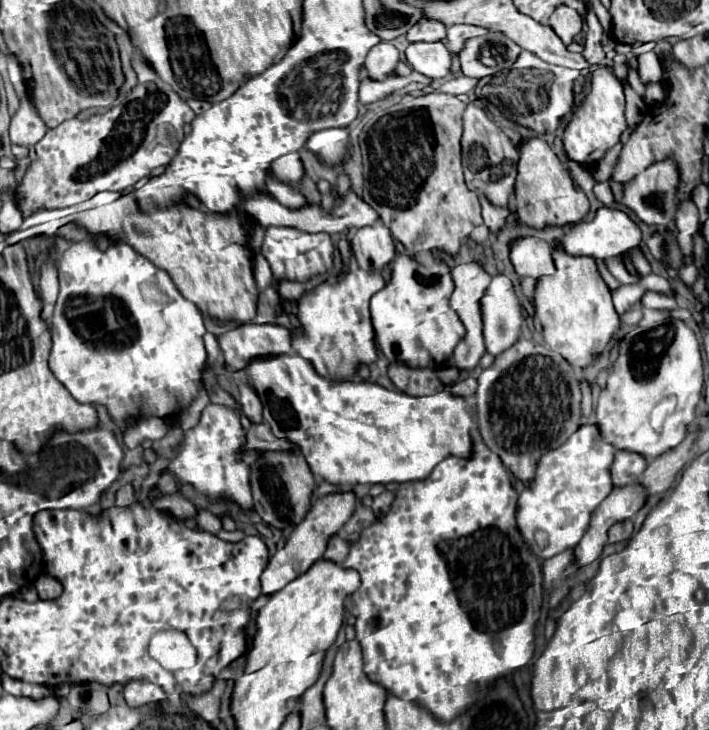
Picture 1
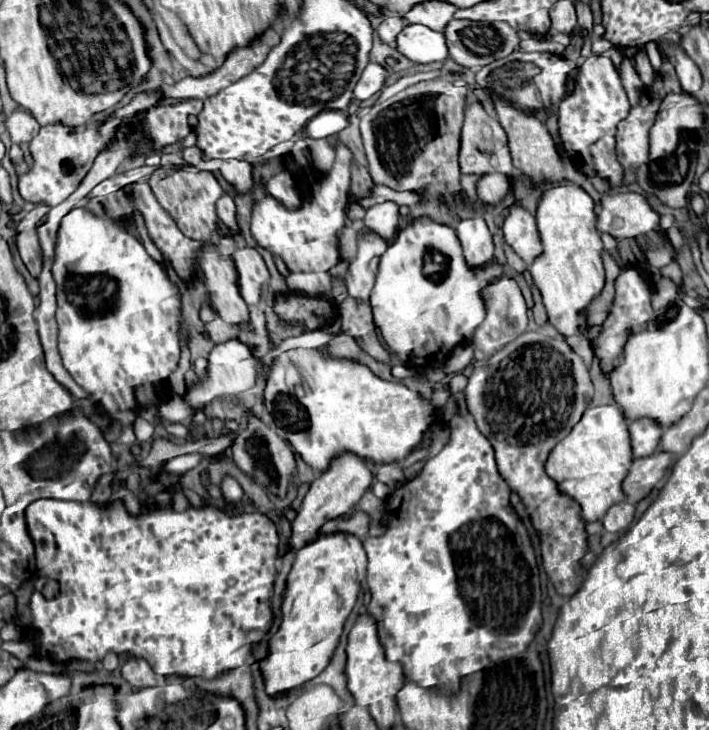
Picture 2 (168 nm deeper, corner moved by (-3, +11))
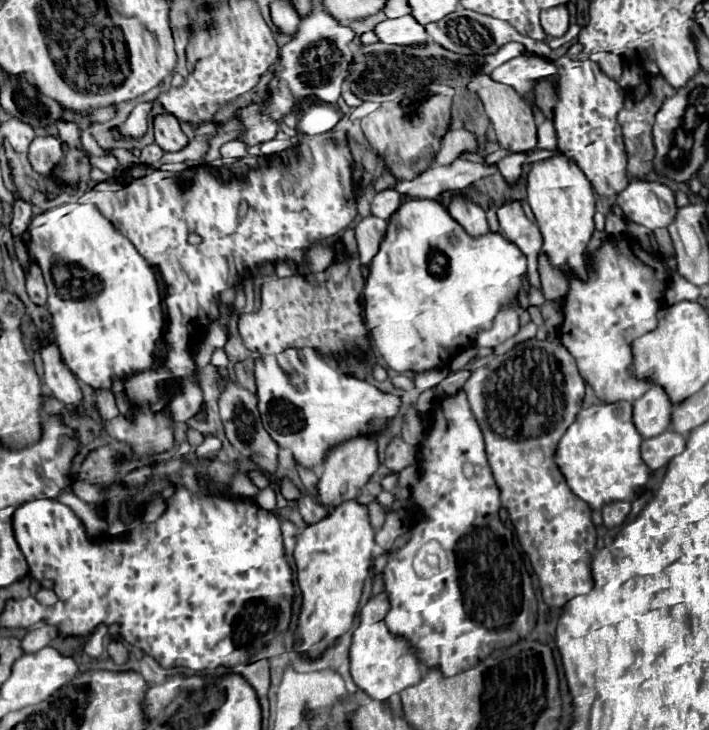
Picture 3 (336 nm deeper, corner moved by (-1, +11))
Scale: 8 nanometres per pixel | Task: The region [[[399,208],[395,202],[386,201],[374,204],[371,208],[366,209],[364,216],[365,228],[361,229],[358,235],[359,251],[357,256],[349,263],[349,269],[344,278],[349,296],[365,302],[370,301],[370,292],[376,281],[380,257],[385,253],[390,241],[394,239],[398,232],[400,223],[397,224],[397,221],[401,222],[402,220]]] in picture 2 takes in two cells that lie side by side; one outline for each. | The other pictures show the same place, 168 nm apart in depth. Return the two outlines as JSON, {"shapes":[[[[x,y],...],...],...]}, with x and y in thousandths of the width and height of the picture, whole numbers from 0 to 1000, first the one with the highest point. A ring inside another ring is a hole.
{"shapes":[[[[553,275],[528,279],[523,285],[516,286],[513,296],[515,311],[530,318],[530,322],[542,326],[544,332],[550,333],[561,318],[566,304],[563,293],[563,282]]],[[[516,311],[506,316],[505,326],[506,344],[492,360],[485,386],[492,405],[519,414],[530,385],[536,352],[549,333]]]]}

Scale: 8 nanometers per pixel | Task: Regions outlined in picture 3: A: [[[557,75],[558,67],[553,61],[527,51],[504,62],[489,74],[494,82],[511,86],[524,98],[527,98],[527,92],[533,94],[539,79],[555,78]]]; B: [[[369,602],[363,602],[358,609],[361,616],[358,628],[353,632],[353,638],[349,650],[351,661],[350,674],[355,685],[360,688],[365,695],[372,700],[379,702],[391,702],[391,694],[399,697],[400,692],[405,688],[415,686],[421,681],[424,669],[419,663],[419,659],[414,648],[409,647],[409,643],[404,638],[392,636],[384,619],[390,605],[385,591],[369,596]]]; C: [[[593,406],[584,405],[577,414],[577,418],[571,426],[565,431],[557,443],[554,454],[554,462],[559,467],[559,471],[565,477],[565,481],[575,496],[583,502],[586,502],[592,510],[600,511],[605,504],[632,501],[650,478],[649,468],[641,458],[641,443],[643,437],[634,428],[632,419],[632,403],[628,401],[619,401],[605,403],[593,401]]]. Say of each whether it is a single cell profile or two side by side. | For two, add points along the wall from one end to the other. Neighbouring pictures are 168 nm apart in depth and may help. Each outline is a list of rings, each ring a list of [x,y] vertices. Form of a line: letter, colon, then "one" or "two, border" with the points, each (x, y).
A: one
B: one
C: one

